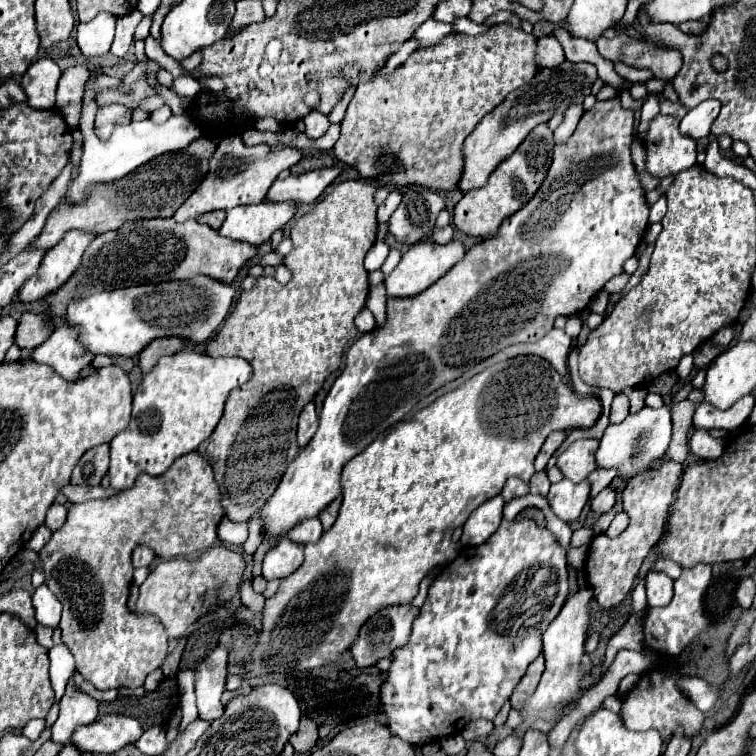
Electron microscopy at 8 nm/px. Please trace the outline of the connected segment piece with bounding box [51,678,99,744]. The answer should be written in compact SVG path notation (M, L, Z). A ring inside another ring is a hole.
M69 678L65 696L59 702L59 718L51 726L51 740L57 744L71 742L71 734L77 726L95 722L97 710L99 702L85 696L79 688L73 688L73 678Z

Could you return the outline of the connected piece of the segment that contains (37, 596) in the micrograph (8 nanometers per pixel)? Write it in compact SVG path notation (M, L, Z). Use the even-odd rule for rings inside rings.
M45 584L35 590L33 606L35 606L35 612L37 612L37 622L39 624L45 624L49 628L57 628L59 626L61 602L53 596L53 592Z

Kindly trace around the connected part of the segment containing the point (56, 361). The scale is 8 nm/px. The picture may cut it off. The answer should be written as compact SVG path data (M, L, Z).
M59 324L51 338L43 346L33 350L31 358L35 362L53 366L55 372L65 380L75 380L81 368L93 362L95 354L91 354L87 348L81 348L81 342L77 340L77 328Z

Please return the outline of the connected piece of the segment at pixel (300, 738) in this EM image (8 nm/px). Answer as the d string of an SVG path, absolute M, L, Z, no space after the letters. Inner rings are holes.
M303 718L299 730L289 738L295 752L309 752L317 744L317 724L311 718Z

